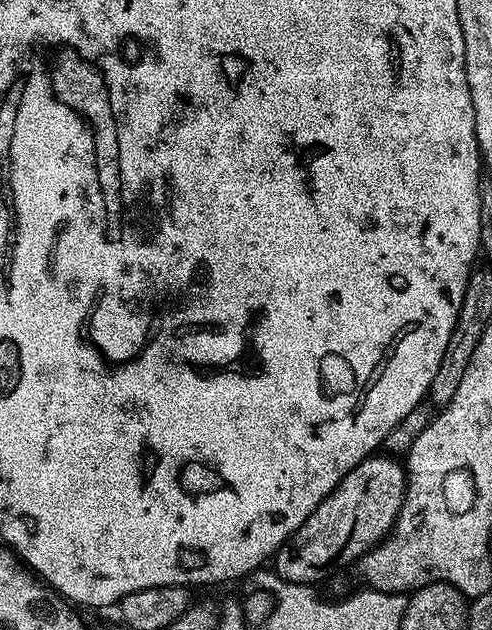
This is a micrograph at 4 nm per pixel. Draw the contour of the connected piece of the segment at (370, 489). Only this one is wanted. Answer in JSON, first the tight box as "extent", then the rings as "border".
{"extent":[273,456,407,586],"border":[[[372,456],[357,464],[357,468],[333,488],[331,495],[317,504],[309,520],[281,544],[273,559],[279,582],[292,582],[298,586],[323,582],[346,566],[354,567],[363,555],[391,533],[407,491],[407,472],[398,457],[379,457]]]}

